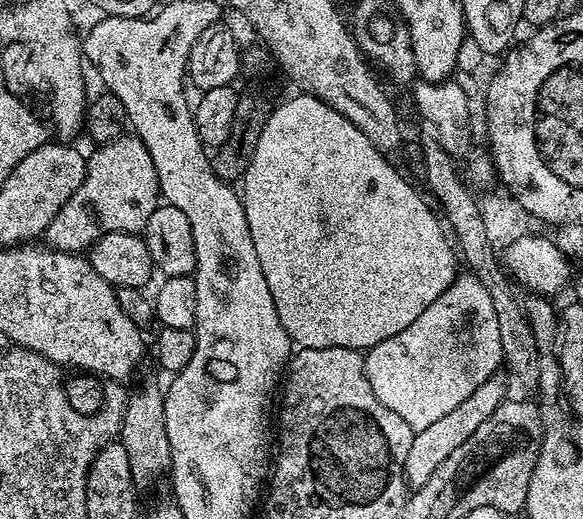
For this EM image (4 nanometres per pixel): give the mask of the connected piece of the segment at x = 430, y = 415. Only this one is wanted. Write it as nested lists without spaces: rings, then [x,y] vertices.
[[[458,273],[447,292],[443,292],[443,296],[439,296],[439,300],[435,300],[435,304],[431,304],[419,320],[415,320],[415,324],[403,328],[399,336],[391,336],[369,347],[364,355],[365,375],[373,391],[384,406],[391,408],[391,412],[403,416],[414,432],[435,424],[435,420],[459,408],[459,404],[463,404],[463,400],[467,400],[479,384],[498,373],[497,365],[501,366],[504,361],[499,321],[491,293],[476,273],[467,273]]]

